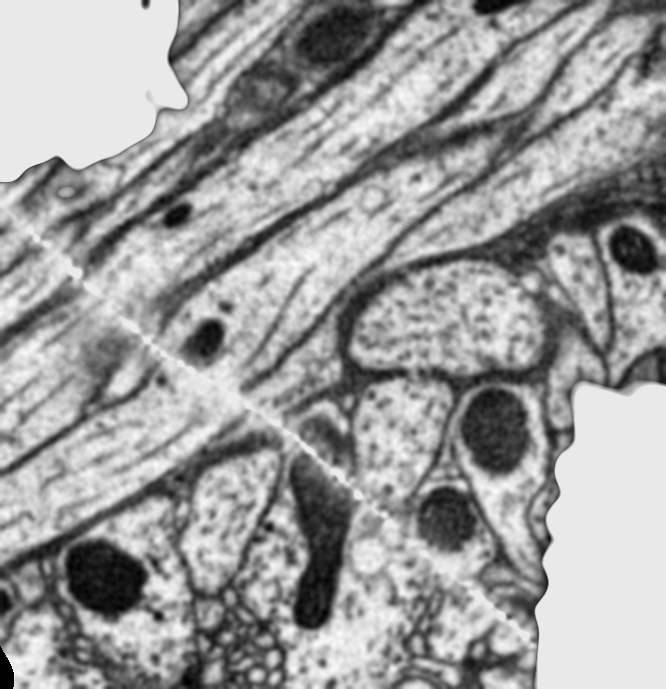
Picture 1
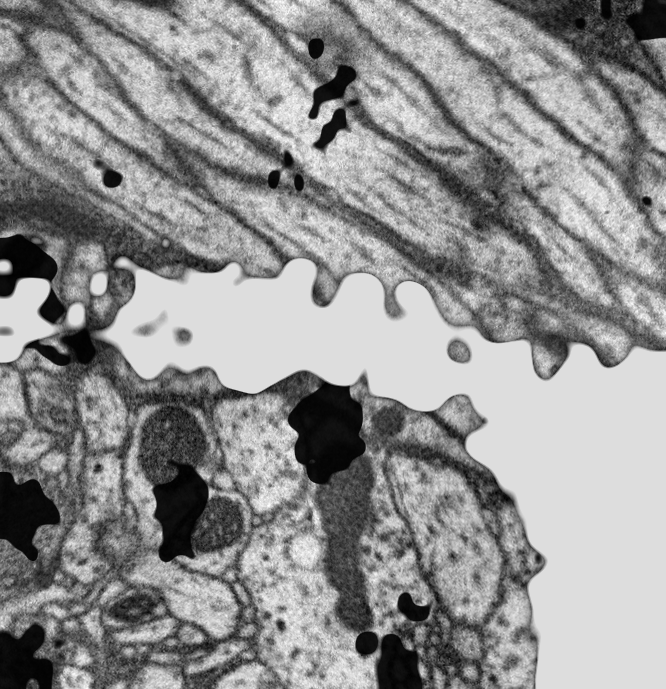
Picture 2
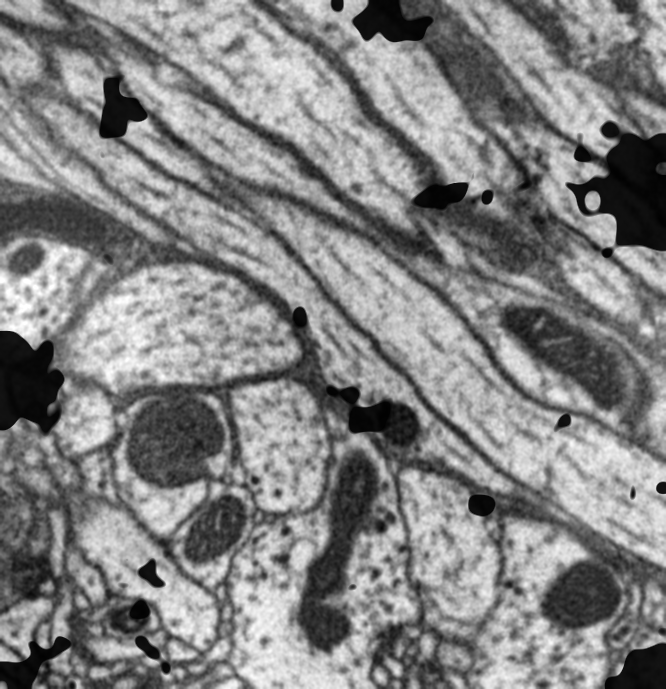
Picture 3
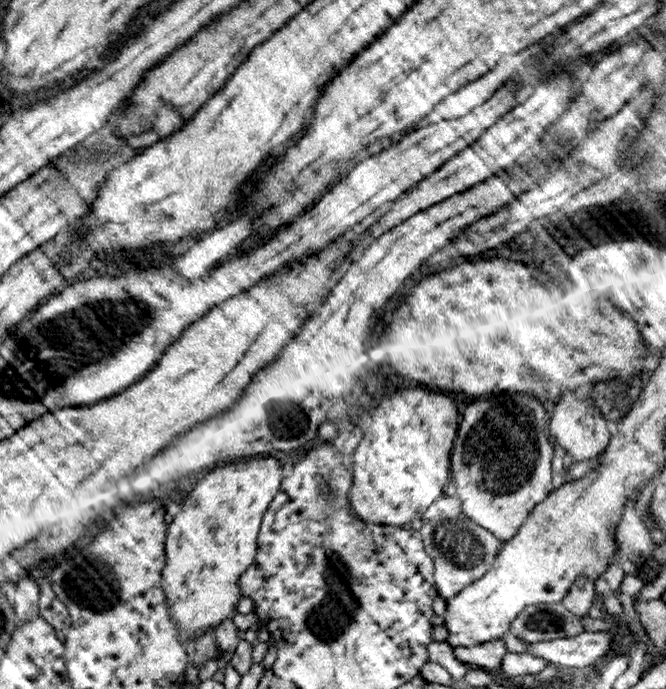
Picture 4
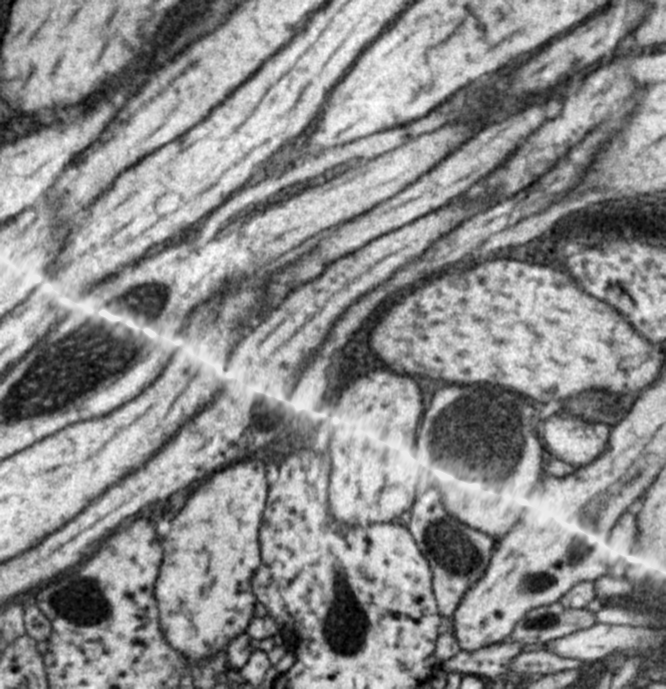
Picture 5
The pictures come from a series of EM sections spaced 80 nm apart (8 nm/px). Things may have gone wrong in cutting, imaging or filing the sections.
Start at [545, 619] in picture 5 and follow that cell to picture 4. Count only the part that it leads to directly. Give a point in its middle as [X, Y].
[543, 622]

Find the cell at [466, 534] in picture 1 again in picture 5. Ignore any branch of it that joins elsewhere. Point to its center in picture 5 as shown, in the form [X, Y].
[457, 556]

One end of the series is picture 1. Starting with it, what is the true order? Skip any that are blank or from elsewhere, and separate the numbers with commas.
1, 2, 3, 4, 5

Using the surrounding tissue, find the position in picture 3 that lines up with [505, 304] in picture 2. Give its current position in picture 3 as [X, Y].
[501, 305]

